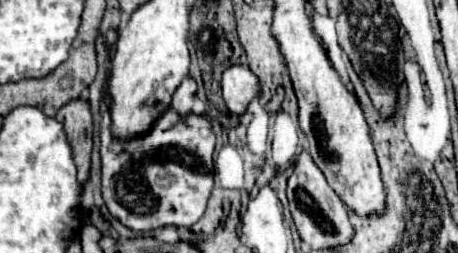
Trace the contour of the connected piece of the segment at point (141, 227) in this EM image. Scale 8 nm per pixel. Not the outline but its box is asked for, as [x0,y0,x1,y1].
[101,99,215,231]

